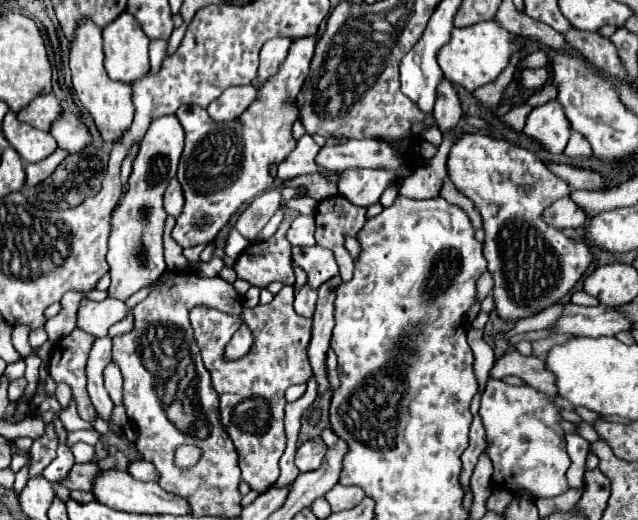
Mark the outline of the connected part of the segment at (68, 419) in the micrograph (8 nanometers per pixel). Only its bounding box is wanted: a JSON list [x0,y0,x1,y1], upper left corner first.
[58,399,92,431]

